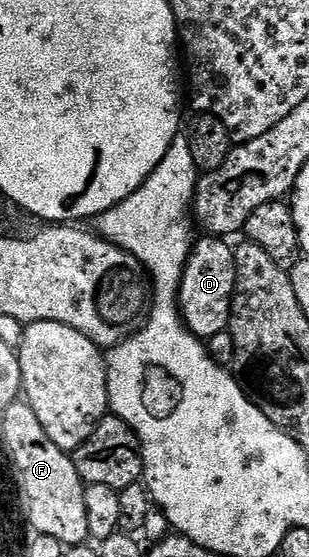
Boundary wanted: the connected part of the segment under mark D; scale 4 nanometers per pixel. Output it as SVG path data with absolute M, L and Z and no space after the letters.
M202 236L193 243L182 283L178 289L178 308L186 329L200 340L208 340L217 333L224 333L230 325L230 309L234 299L235 247L218 236Z

